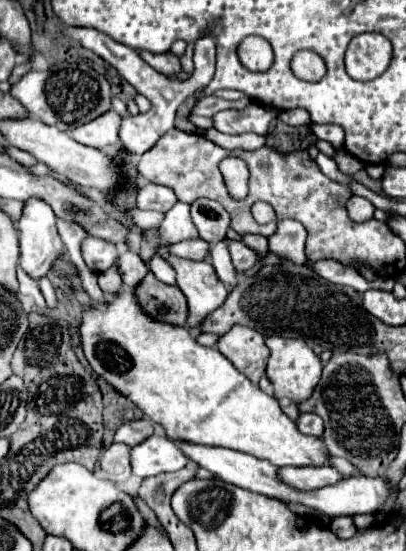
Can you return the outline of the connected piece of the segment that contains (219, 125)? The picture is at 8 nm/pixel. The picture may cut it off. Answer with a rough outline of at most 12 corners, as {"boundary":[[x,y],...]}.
{"boundary":[[251,102],[213,116],[223,134],[267,134],[275,108]]}

